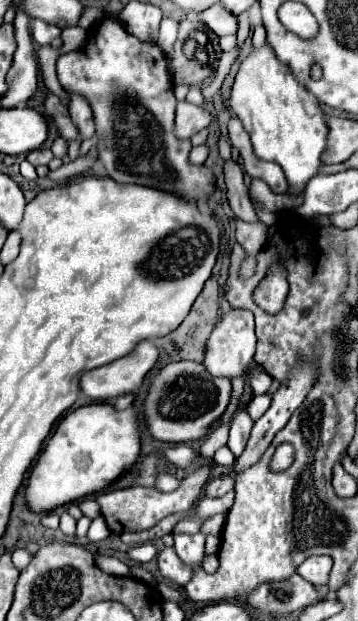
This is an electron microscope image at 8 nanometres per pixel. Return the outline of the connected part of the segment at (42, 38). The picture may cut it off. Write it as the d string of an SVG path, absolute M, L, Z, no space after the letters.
M33 20L31 34L39 46L51 46L51 42L61 36L61 30L53 24L47 24L45 20Z

